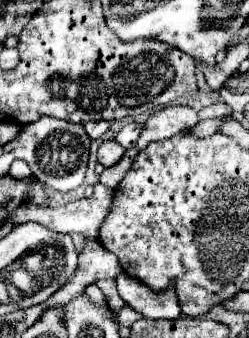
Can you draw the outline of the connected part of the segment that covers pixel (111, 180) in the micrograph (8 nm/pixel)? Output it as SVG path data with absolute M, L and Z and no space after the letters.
M134 147L134 149L128 149L128 151L124 153L124 157L122 157L114 167L108 167L108 169L102 171L100 181L102 181L104 185L116 189L118 183L120 183L120 181L124 179L124 175L128 173L128 169L130 169L130 165L132 165L132 161L134 161L136 155L138 155L138 149L136 149L136 147Z

